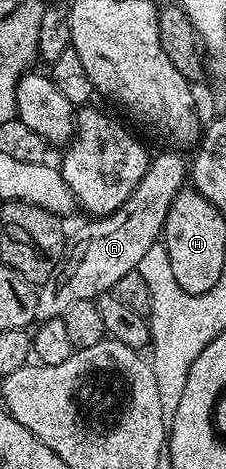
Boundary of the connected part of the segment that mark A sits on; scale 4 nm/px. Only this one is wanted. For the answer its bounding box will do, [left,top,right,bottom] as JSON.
[37,149,187,320]

